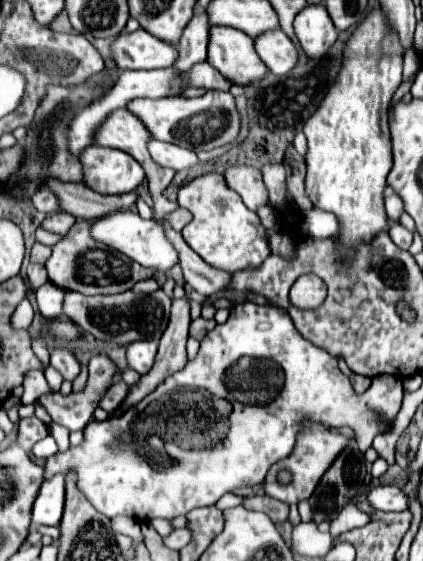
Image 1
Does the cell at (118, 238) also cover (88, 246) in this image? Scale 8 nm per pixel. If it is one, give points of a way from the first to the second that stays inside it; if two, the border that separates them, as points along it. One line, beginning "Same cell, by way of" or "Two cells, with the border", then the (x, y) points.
Two cells, with the border (91, 222), (91, 236), (95, 240), (100, 240), (100, 243), (106, 244), (109, 248), (114, 248), (145, 268), (155, 269), (156, 274)

